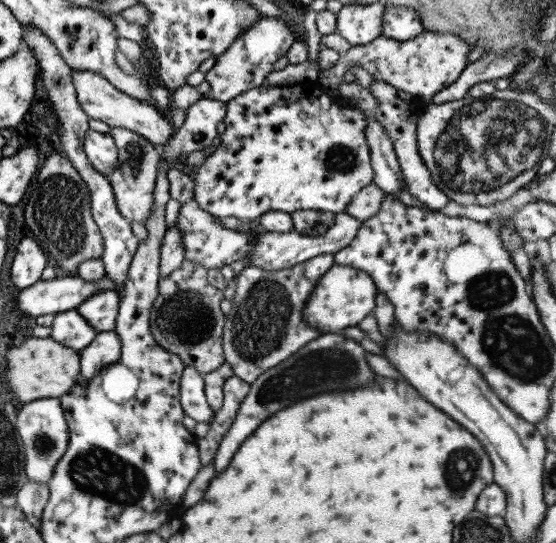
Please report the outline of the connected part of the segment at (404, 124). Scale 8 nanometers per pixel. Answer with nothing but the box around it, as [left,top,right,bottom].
[367,77,450,210]

